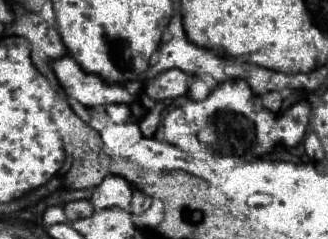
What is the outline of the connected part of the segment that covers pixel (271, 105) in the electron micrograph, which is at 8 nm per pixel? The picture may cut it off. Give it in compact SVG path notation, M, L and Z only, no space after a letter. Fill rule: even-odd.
M267 93L267 95L261 97L261 101L263 101L263 107L265 107L267 111L271 111L271 113L279 113L281 103L283 103L283 99L281 99L279 93Z

